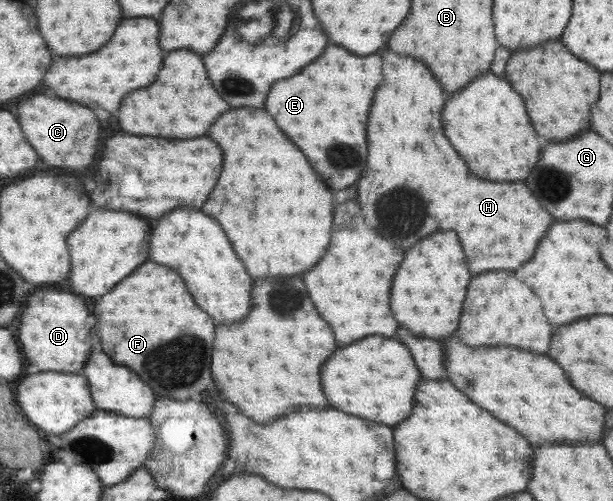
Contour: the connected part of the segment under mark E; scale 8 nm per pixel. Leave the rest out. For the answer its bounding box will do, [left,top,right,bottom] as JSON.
[267,45,381,191]

